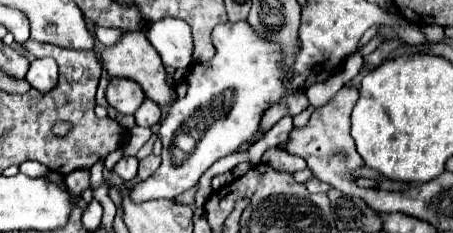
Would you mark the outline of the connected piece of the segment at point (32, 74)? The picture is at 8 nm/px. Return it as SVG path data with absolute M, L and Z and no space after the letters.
M51 58L31 60L25 78L27 78L29 84L31 84L33 88L37 88L39 92L49 92L49 90L53 90L55 84L57 84L57 78L59 78L55 60L51 60Z

